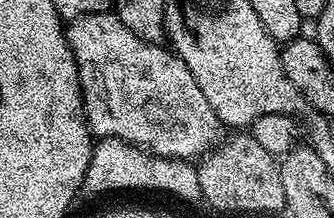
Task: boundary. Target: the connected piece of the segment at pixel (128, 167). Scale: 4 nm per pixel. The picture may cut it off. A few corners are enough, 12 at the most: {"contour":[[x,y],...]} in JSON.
{"contour":[[121,139],[93,146],[83,190],[201,198],[189,160]]}

